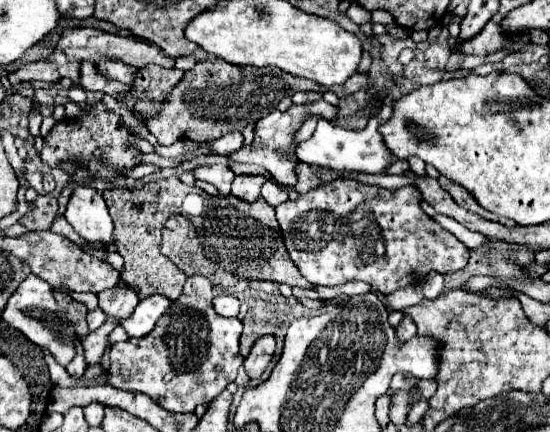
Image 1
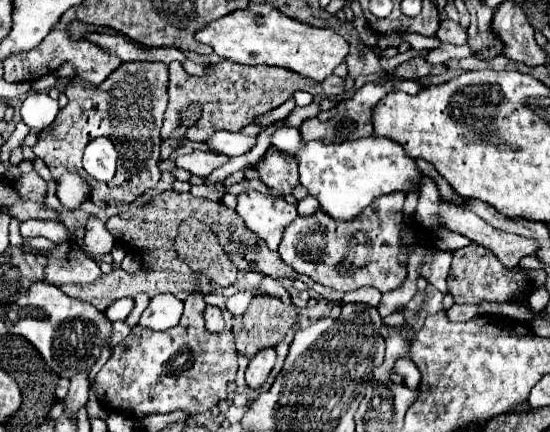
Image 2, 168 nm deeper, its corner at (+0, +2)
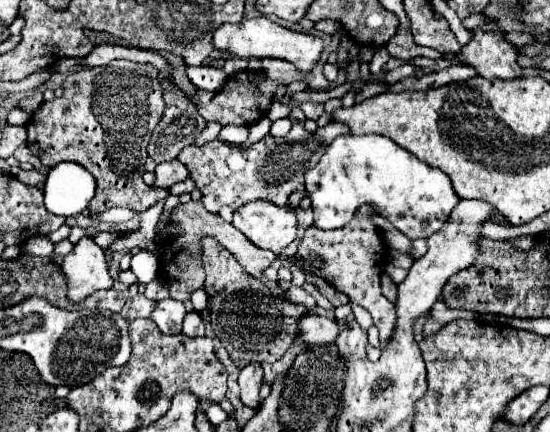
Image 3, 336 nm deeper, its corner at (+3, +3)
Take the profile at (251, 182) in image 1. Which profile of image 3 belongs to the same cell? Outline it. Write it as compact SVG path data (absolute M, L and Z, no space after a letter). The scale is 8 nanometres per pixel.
M256 199L234 211L234 227L240 229L256 247L270 249L276 255L296 239L296 211L292 207L278 207L272 201Z

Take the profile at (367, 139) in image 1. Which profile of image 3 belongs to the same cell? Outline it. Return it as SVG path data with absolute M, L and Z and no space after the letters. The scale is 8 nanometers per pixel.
M346 135L334 139L318 165L304 173L304 181L306 193L312 199L314 225L320 229L344 227L360 205L370 203L410 239L430 237L448 221L452 207L460 201L446 173L422 163L384 135Z

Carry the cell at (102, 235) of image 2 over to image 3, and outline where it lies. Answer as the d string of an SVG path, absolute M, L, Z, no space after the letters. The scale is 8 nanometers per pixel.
M84 235L64 257L62 269L68 277L68 297L72 301L80 301L98 289L112 287L112 277L106 267L106 253L90 235Z

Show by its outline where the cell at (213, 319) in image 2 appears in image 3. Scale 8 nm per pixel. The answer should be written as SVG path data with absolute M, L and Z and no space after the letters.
M190 311L184 317L184 329L182 331L184 331L184 335L192 335L192 337L198 337L198 335L206 333L206 325L204 325L198 311Z

